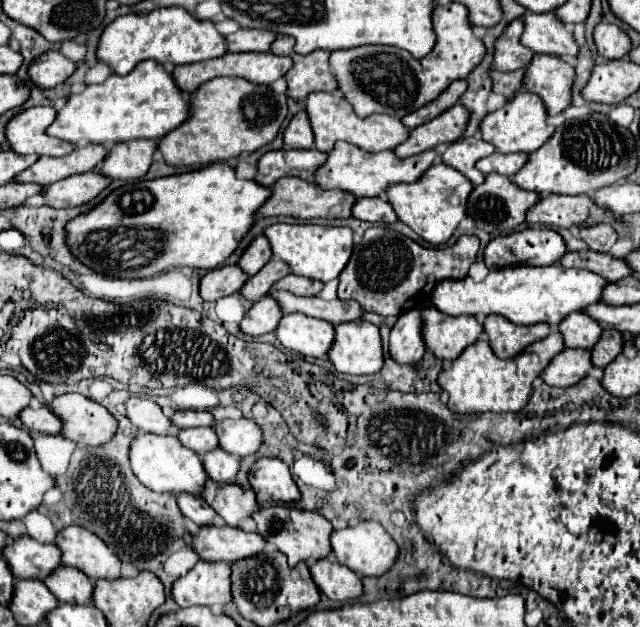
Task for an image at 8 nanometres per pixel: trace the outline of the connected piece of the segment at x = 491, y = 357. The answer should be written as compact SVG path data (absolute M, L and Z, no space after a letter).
M552 330L540 342L534 342L522 354L514 358L498 358L490 344L480 338L472 346L468 346L460 358L452 362L450 370L444 370L438 378L442 390L448 392L448 408L460 414L480 414L480 412L520 412L532 394L532 382L542 374L542 370L550 364L554 356L564 350L562 334Z

